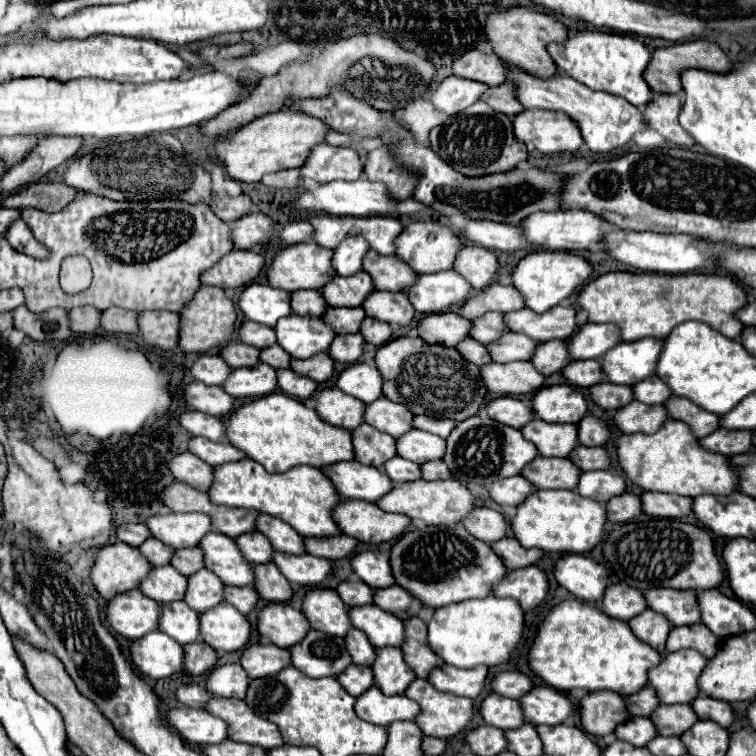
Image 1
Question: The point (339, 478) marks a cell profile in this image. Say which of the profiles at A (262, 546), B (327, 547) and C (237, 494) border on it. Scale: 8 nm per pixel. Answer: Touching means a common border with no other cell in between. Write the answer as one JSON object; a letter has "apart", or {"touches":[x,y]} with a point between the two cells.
{"A":"apart","B":"apart","C":{"touches":[331,482]}}

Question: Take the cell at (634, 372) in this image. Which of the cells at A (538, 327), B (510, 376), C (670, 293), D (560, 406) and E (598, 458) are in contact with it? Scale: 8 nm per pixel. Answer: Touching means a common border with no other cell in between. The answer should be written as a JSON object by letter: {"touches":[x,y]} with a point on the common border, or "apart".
{"A":"apart","B":"apart","C":{"touches":[642,338]},"D":"apart","E":"apart"}

